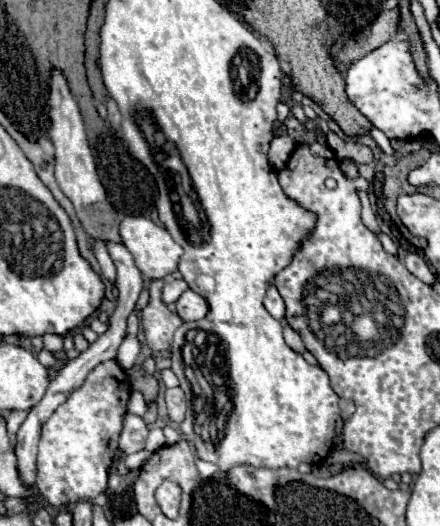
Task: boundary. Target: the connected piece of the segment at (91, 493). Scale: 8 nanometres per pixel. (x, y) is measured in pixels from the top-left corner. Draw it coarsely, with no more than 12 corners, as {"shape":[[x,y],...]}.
{"shape":[[98,364],[44,422],[38,492],[66,508],[106,490],[130,398]]}

